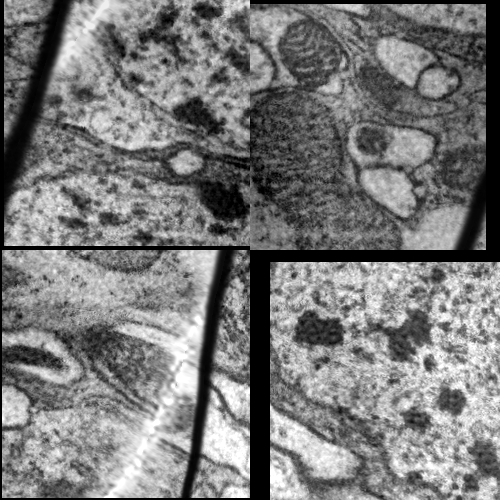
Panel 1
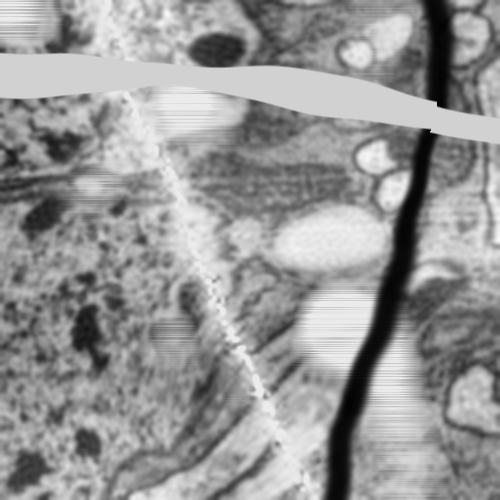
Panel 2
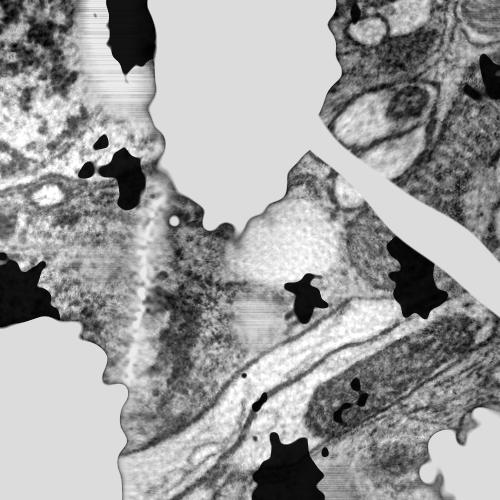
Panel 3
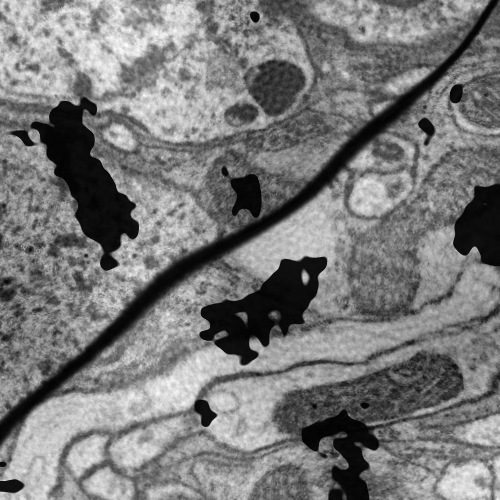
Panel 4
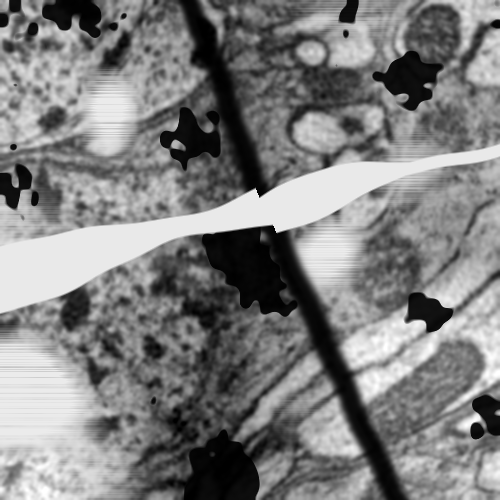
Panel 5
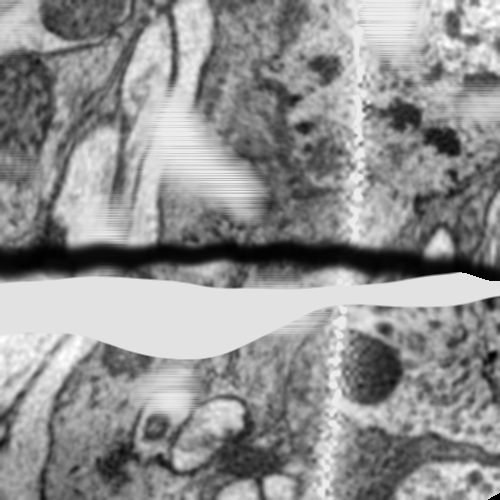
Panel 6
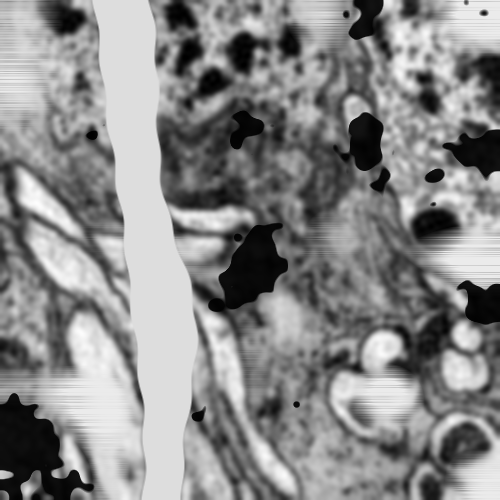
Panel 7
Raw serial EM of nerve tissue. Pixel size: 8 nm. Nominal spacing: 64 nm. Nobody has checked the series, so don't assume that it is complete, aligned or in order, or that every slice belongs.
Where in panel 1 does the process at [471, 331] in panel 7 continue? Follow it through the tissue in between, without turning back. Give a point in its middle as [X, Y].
[436, 82]

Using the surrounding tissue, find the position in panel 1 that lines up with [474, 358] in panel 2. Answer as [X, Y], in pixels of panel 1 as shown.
[7, 381]

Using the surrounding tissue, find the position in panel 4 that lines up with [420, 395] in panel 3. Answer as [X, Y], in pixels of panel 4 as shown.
[394, 428]

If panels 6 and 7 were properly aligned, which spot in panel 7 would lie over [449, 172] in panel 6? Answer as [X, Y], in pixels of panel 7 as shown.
[322, 58]

